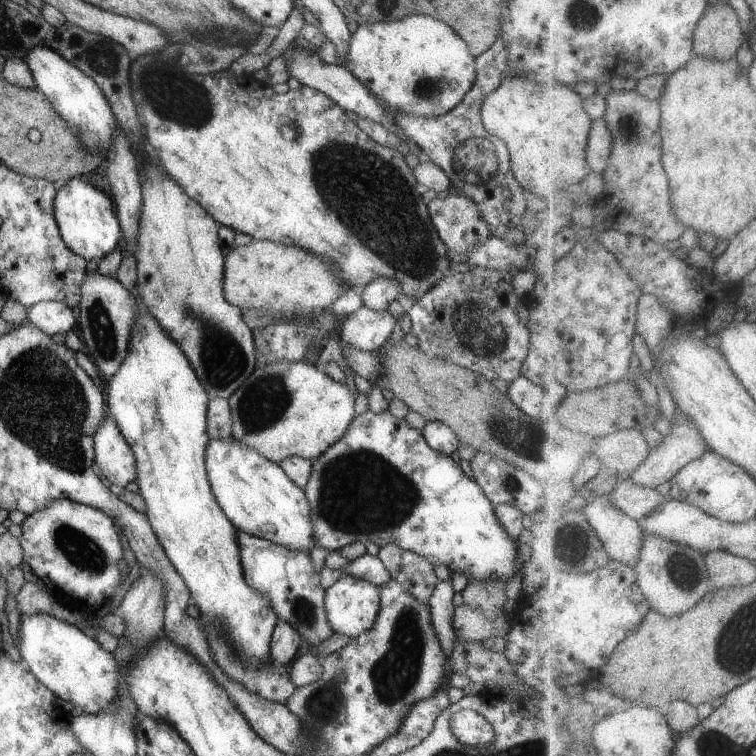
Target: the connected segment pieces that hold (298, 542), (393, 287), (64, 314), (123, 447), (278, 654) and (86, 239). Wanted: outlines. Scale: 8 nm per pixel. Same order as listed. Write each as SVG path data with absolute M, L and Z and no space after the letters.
M228 437L210 439L205 465L216 502L236 529L310 554L315 546L310 504L303 489L292 482L278 463Z
M375 278L369 285L360 290L364 306L373 311L386 311L394 299L400 299L401 287L393 279Z
M40 301L27 308L26 318L21 325L37 327L49 337L64 334L77 324L74 311L64 302Z
M106 415L93 438L96 469L116 486L128 486L137 480L136 459L116 421Z
M278 621L274 627L269 656L272 662L280 667L286 667L294 656L298 654L298 648L302 644L302 637L298 634L298 631L290 624Z
M72 177L57 188L54 199L54 218L60 236L72 252L86 260L102 258L118 246L121 226L112 200L87 178Z

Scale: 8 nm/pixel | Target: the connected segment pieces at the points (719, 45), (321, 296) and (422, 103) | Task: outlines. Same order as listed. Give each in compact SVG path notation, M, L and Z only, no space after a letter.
M722 1L719 5L712 5L702 17L695 34L695 52L708 59L733 59L746 40L750 37L740 24L738 12L728 2Z
M253 239L246 245L235 244L233 247L225 249L223 261L224 261L223 291L225 299L230 304L237 306L242 310L250 310L250 308L254 308L254 310L268 310L274 316L287 315L288 317L290 317L292 314L301 315L302 313L311 313L312 311L316 311L318 309L332 308L332 303L334 302L334 300L336 300L338 296L340 296L340 294L343 294L349 288L354 289L354 287L346 286L346 284L341 281L339 271L331 264L331 262L326 262L325 259L321 259L319 256L312 254L310 251L298 248L297 246L285 245L274 241Z
M410 15L397 21L376 21L361 24L351 34L344 64L378 99L388 103L392 110L420 117L436 118L450 112L472 88L475 81L475 57L461 36L442 21L430 15Z

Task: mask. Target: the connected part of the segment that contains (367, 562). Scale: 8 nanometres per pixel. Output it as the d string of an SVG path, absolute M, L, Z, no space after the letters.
M368 552L357 559L352 559L350 564L342 569L342 572L344 575L352 575L356 578L367 580L378 588L382 588L393 579L390 571L378 558L378 555L371 555Z

